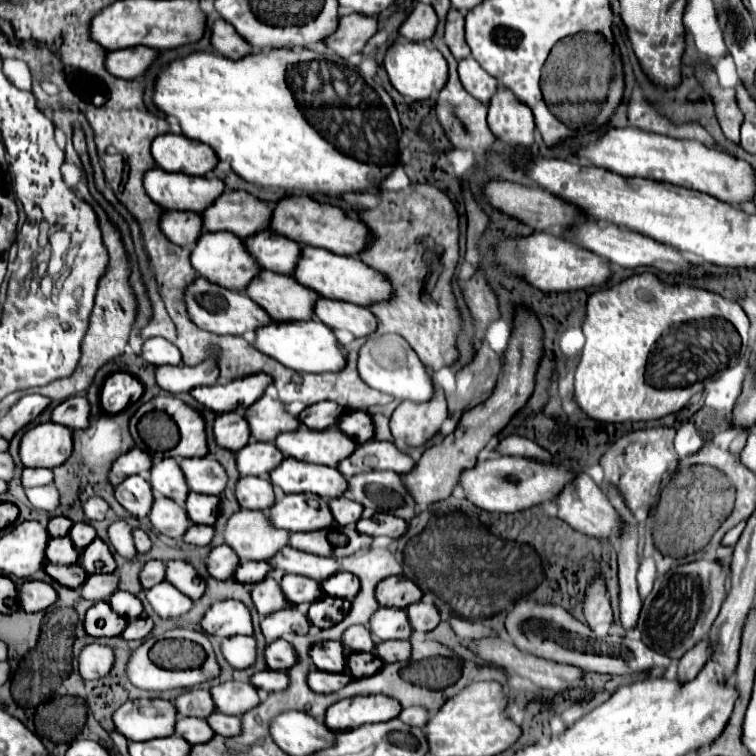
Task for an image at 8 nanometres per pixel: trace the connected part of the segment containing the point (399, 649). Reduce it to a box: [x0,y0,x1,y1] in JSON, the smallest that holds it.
[376,641,410,663]

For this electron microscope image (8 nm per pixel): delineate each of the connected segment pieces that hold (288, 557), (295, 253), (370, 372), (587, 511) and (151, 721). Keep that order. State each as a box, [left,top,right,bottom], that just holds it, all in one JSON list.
[[268,545,338,581],[242,229,300,275],[358,335,432,403],[554,471,622,537],[112,699,176,741]]

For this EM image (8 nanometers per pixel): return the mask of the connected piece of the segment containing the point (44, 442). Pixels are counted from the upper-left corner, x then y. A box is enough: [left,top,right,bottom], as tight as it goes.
[20,423,72,467]

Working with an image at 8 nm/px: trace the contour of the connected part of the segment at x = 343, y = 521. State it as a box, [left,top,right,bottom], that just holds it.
[328,497,364,525]

